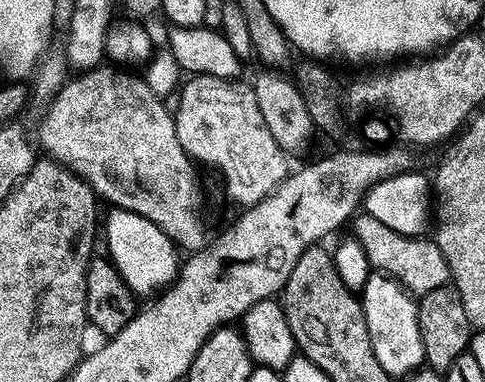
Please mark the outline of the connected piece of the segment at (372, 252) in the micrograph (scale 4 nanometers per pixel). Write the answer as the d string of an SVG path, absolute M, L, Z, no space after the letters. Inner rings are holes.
M366 212L354 215L354 226L354 241L358 242L359 247L365 252L372 271L386 274L394 282L398 282L408 294L422 296L433 292L433 288L448 285L451 269L434 237L402 235L401 232L393 231L388 225Z

